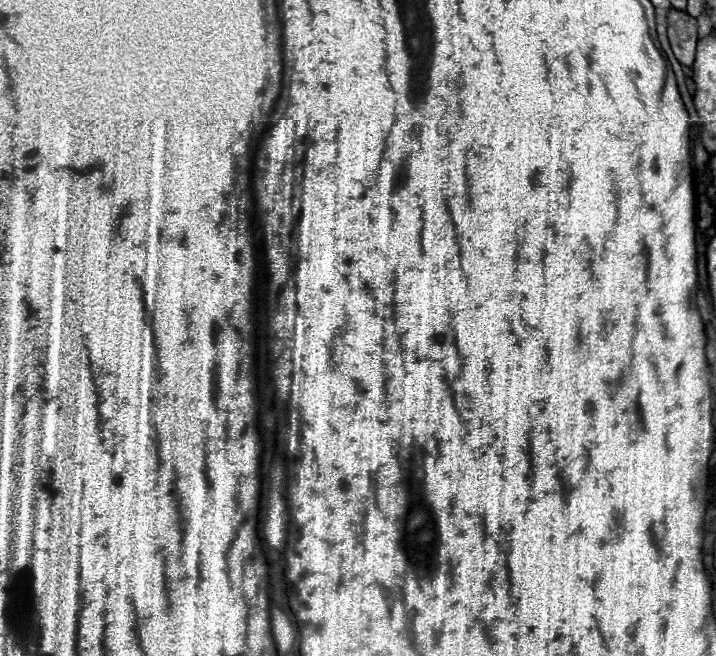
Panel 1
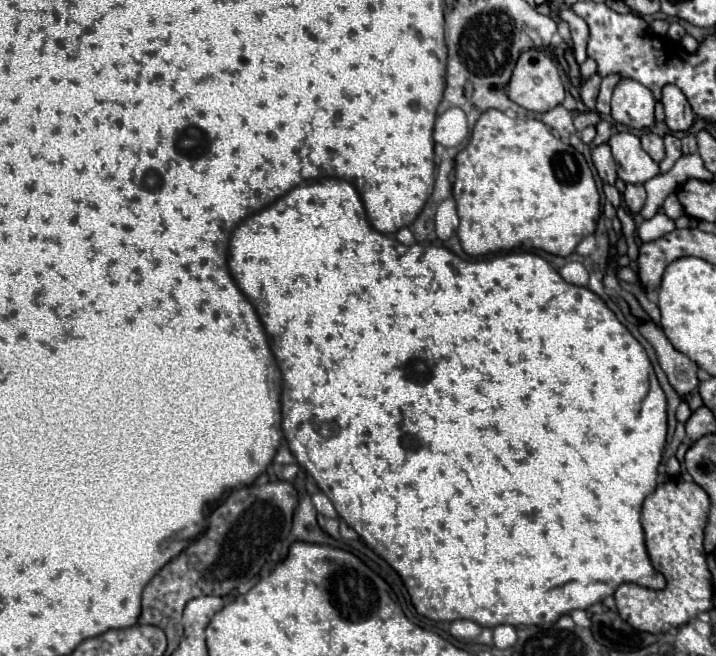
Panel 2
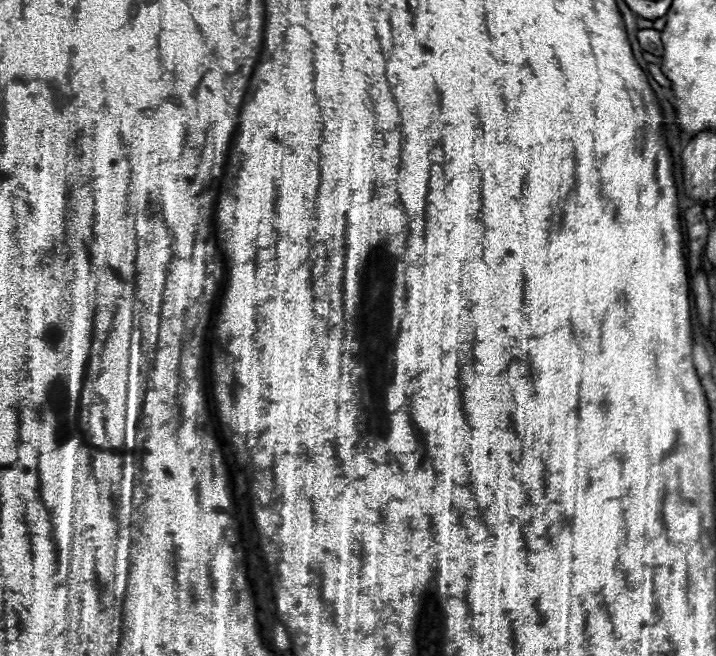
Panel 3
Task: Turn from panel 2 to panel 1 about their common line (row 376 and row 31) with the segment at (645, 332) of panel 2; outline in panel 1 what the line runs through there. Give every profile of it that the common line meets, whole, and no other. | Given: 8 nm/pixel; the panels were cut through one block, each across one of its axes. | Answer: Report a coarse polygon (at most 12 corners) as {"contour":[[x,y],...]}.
{"contour":[[672,10],[668,38],[680,64],[692,66],[698,42],[696,18]]}

